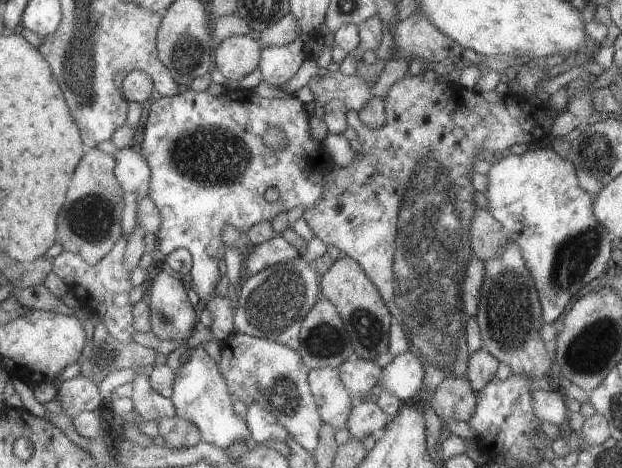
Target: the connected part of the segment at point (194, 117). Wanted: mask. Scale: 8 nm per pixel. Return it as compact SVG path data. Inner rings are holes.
M189 88L175 96L155 99L149 112L140 154L148 162L152 174L148 197L154 202L162 218L159 231L155 234L156 240L159 240L159 250L163 257L180 248L186 249L193 256L193 268L187 278L188 286L195 290L200 299L206 300L206 309L213 319L212 334L223 343L234 332L236 303L229 297L212 297L221 280L219 264L225 253L222 229L225 229L225 225L233 225L239 231L247 233L255 223L272 221L279 213L288 212L293 207L311 209L315 201L321 199L325 183L323 179L332 158L325 151L324 145L311 137L309 115L304 103L293 95L282 99L268 99L253 89L245 89L227 90L225 95L212 97L207 90L195 92ZM267 129L283 131L287 143L277 149L267 147L263 141L263 133ZM269 187L279 191L278 201L269 203L265 199L265 191Z

